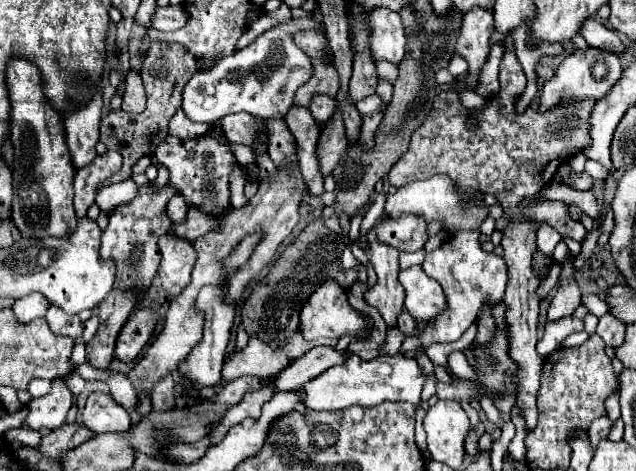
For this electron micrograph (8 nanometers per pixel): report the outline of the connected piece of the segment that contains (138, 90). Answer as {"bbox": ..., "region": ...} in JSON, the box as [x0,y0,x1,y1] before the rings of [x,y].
{"bbox":[123,71,145,113],"region":[[[129,71],[127,73],[127,91],[123,95],[123,111],[129,113],[141,113],[145,109],[145,89],[141,83],[141,77],[137,71]]]}

